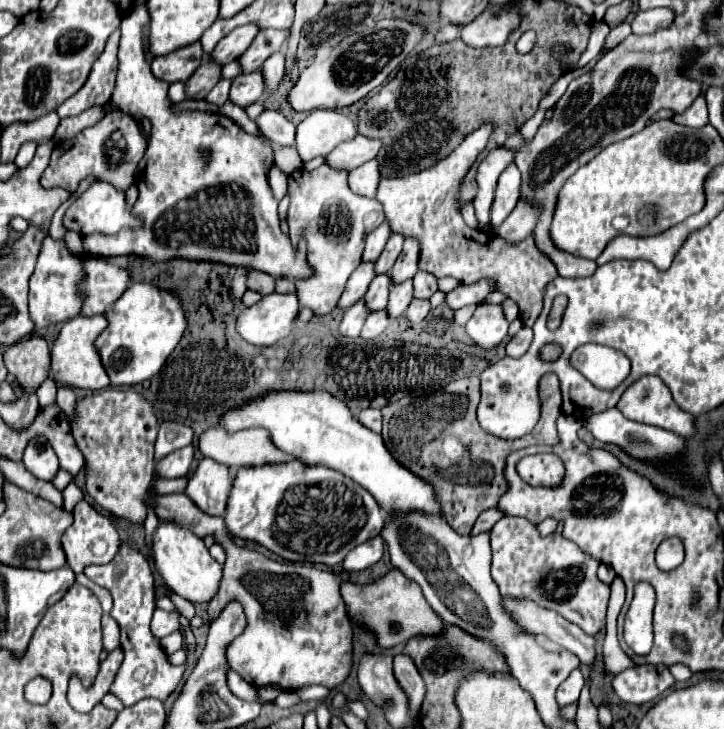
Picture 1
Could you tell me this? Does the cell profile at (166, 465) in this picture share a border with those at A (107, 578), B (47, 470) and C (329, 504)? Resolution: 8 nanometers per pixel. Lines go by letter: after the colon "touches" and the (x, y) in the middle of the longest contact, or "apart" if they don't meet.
A: apart
B: apart
C: apart

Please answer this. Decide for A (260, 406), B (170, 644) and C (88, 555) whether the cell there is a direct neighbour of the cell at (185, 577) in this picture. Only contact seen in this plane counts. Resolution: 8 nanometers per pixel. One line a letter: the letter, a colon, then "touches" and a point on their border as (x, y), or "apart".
A: apart
B: apart
C: apart

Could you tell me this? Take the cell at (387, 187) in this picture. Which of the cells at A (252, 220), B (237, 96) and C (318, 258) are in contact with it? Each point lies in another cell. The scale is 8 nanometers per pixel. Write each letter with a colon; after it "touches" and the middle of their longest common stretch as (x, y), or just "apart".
A: apart
B: apart
C: touches (381, 206)

